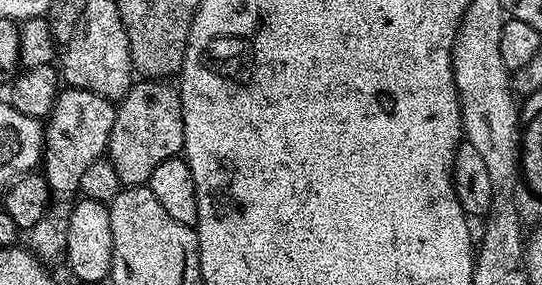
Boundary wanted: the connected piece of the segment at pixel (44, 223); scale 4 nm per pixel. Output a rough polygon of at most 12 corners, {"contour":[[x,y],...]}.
{"contour":[[66,87],[45,118],[50,202],[25,230],[47,267],[66,260],[89,165],[109,150],[115,102]]}

